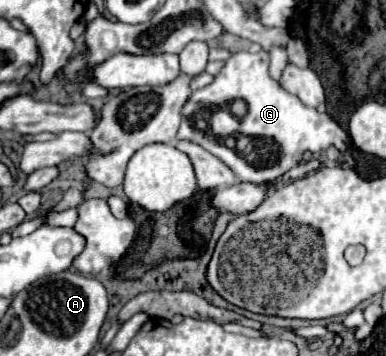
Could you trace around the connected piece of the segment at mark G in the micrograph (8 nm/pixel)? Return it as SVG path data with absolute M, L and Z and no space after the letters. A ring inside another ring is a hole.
M239 51L239 53L233 53L225 61L223 69L215 75L213 83L209 83L203 89L193 91L189 101L181 109L181 127L179 127L177 139L189 139L189 141L199 143L203 149L207 149L209 153L219 157L227 167L231 167L233 173L237 173L237 177L241 181L249 181L249 183L273 183L279 175L283 175L285 171L295 167L301 161L301 155L305 151L321 153L327 147L337 145L339 151L343 153L345 149L349 149L349 143L351 143L349 135L327 113L323 113L323 125L321 125L321 113L317 109L311 109L311 107L303 105L299 101L299 97L287 93L279 85L279 81L275 81L269 75L269 53L267 51L259 51L259 53ZM233 99L243 99L247 103L247 113L243 115L243 121L233 117L225 107ZM209 105L219 107L219 109L211 115L209 129L199 131L199 129L193 127L191 115L197 109L209 107ZM235 133L243 133L243 135L249 135L249 137L271 139L277 145L279 159L277 161L267 161L267 163L261 163L261 165L249 163L235 149L231 149L231 147L227 147L223 143L225 137L231 137Z

